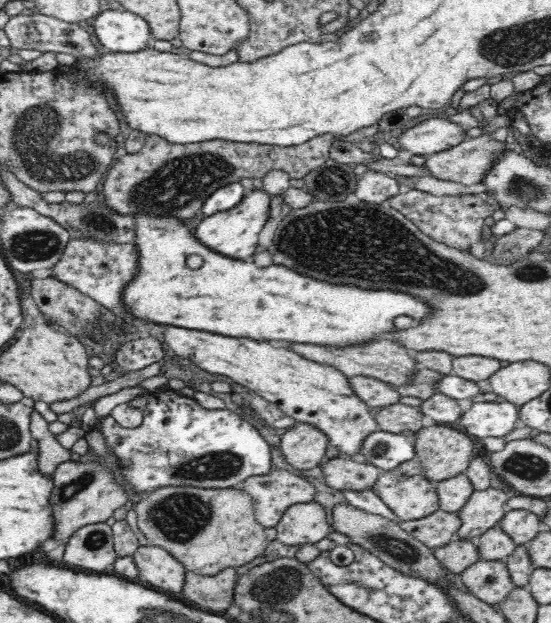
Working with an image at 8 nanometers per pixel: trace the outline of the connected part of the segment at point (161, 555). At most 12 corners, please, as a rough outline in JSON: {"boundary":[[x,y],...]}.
{"boundary":[[160,546],[135,551],[136,582],[181,592],[185,570]]}

